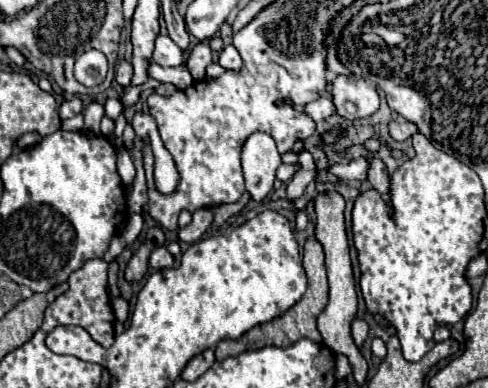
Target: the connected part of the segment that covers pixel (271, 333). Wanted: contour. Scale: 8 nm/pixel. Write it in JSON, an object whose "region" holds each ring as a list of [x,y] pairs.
{"region":[[[308,238],[304,244],[304,254],[302,254],[302,266],[306,270],[308,276],[308,290],[304,292],[304,296],[300,298],[300,302],[296,302],[288,312],[284,312],[280,318],[274,318],[262,326],[256,326],[254,330],[250,330],[248,334],[244,334],[240,340],[222,340],[216,346],[216,360],[224,360],[228,356],[236,356],[244,350],[252,350],[254,346],[260,348],[264,346],[289,346],[300,338],[310,338],[312,342],[322,342],[320,332],[316,330],[316,318],[318,314],[324,310],[326,302],[328,302],[328,286],[326,286],[326,268],[324,268],[324,252],[322,252],[322,244],[316,238]]]}

